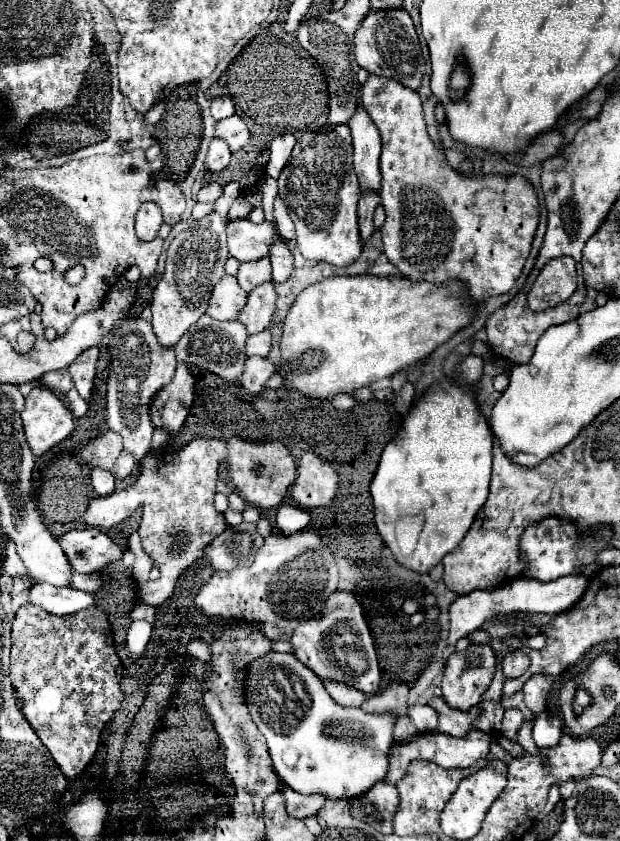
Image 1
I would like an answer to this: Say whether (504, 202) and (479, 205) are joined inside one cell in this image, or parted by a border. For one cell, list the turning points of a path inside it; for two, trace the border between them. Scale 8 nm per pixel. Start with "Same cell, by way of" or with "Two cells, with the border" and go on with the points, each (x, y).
Same cell, by way of (492, 205)

